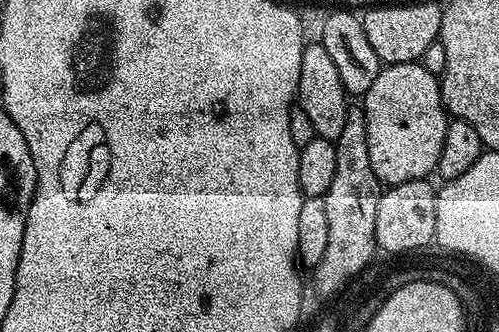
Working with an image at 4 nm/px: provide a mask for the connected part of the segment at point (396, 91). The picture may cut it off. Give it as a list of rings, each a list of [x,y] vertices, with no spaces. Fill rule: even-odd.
[[[420,62],[381,67],[378,78],[374,78],[370,90],[366,90],[366,94],[362,97],[362,107],[366,118],[366,142],[370,150],[370,166],[381,185],[391,186],[411,180],[423,180],[436,172],[438,154],[442,154],[442,138],[446,138],[446,126],[450,119],[440,93],[437,73],[426,70]]]

